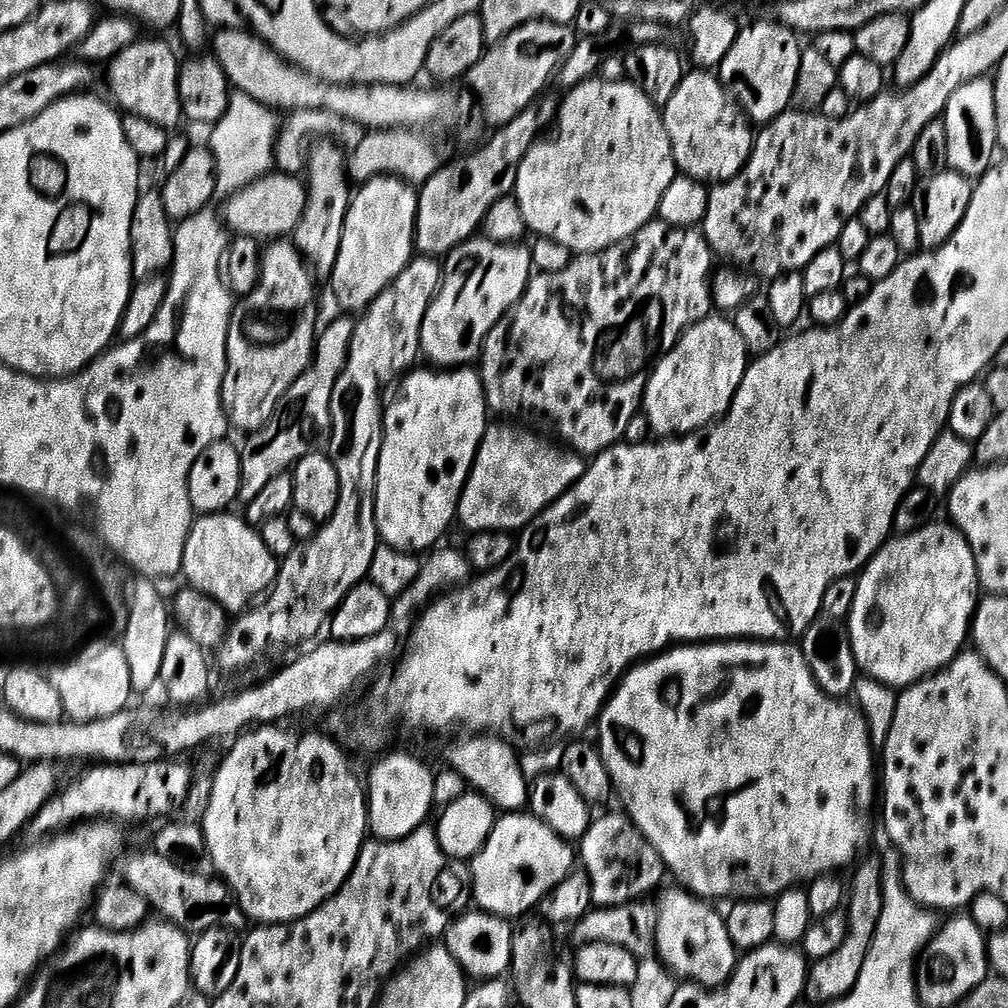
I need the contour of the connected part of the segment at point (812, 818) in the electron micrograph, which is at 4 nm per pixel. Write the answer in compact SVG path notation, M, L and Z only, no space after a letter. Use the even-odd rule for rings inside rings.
M745 639L735 642L688 642L645 658L625 672L624 679L616 685L608 703L600 711L598 747L606 762L606 770L610 770L615 795L618 800L620 796L624 803L623 811L652 843L654 850L658 850L665 869L671 875L673 872L687 891L708 902L724 900L727 896L750 900L775 898L791 888L807 885L819 876L840 870L836 868L844 868L848 863L851 865L861 855L860 848L866 847L872 836L868 811L872 808L872 799L878 796L878 760L872 757L874 749L864 713L855 703L844 703L848 702L827 696L820 689L803 651L795 643Z

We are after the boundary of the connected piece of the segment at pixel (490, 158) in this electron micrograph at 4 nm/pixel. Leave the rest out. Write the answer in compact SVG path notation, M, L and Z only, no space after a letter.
M541 95L533 107L527 108L503 128L495 129L492 137L477 152L461 160L445 163L419 189L416 219L416 252L433 258L447 257L457 246L473 239L484 227L484 216L496 200L516 191L518 166L529 150L541 139L540 124L551 129L556 123L561 97Z

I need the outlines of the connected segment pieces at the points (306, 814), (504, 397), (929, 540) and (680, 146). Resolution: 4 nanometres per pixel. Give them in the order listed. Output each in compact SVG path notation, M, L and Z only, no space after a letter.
M257 726L243 733L231 745L233 748L225 754L224 761L216 768L216 777L213 778L212 789L208 792L208 805L204 808L204 820L202 819L208 859L211 867L214 866L220 871L217 872L219 879L223 880L236 895L245 917L249 921L256 920L252 922L257 925L293 924L303 916L308 916L314 909L323 906L344 885L346 878L354 870L358 862L358 854L363 850L366 837L369 835L368 798L365 785L361 777L360 780L356 777L351 762L344 757L345 749L331 735L323 735L319 736L316 732L287 732L284 726Z
M659 218L650 221L642 230L630 234L622 243L610 246L598 254L580 254L566 266L566 270L558 270L558 274L546 274L536 272L529 280L522 298L511 308L505 316L490 330L490 334L484 339L484 348L480 351L478 371L480 381L484 387L484 397L489 409L496 412L497 417L511 418L516 422L523 422L528 426L541 424L552 432L561 436L567 447L577 451L585 458L595 458L607 448L613 448L615 444L621 443L632 424L636 412L641 411L644 403L644 387L648 385L648 379L652 376L652 369L660 357L666 355L677 344L680 337L688 331L692 325L700 320L706 320L713 315L714 303L712 299L712 281L714 275L714 253L704 237L703 231L696 228L671 228L671 226Z
M931 522L925 525L924 528L918 529L917 532L897 535L895 538L885 542L883 546L874 553L871 560L864 565L862 571L859 573L857 579L857 593L854 597L853 608L850 610L846 619L857 669L859 669L867 679L882 682L887 688L893 690L909 688L912 684L916 684L920 680L925 680L927 676L932 676L935 672L942 671L955 656L965 651L972 631L972 619L976 617L976 606L982 599L982 589L980 579L978 578L976 563L974 562L974 554L970 550L966 538L961 534L959 528L953 526L951 523L938 523L939 522Z
M685 71L674 98L663 105L662 115L676 167L683 175L715 186L733 180L746 166L752 153L754 128L715 71Z

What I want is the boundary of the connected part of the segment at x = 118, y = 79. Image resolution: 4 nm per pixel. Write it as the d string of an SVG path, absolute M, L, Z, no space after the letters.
M140 38L106 64L111 99L129 116L146 118L158 126L175 130L184 115L178 90L180 65L175 50L166 41Z

